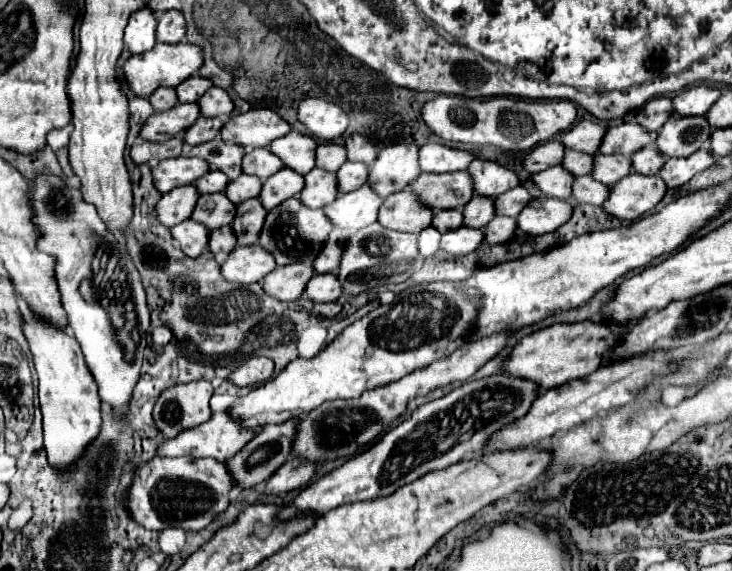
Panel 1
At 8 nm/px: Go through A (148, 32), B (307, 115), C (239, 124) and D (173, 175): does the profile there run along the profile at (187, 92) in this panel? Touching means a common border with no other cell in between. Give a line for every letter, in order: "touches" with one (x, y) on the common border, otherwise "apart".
A: apart
B: apart
C: apart
D: apart

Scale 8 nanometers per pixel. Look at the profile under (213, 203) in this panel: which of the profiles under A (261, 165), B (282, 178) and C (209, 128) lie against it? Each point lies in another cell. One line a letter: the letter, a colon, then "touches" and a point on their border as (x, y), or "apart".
A: apart
B: apart
C: apart

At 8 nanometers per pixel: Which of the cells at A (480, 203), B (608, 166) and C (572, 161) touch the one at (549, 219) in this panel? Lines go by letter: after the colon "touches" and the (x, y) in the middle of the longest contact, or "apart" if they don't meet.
A: apart
B: apart
C: apart

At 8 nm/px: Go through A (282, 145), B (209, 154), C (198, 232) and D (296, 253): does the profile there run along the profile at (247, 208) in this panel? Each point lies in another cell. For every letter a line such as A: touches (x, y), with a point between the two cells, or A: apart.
A: apart
B: apart
C: apart
D: touches (262, 226)

